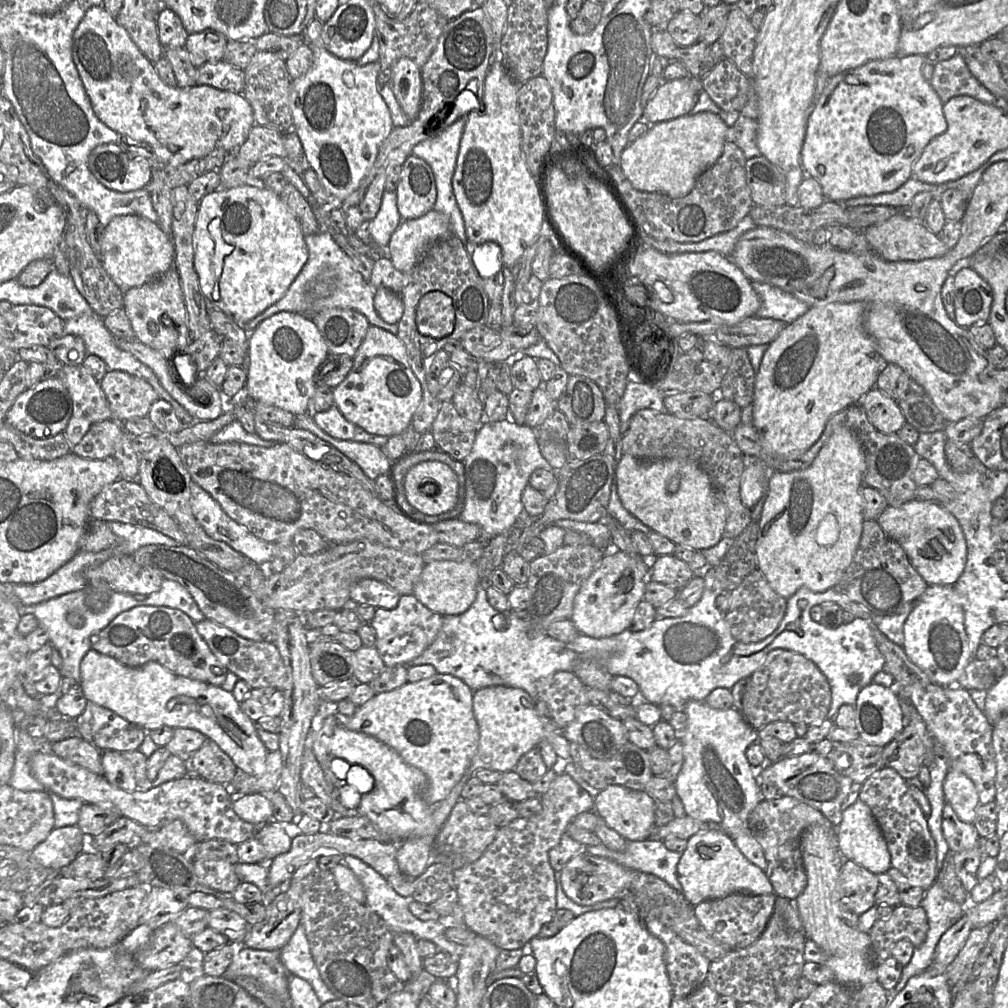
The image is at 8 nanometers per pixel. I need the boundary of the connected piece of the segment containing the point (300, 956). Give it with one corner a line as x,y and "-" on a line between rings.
301,922
288,943
280,950
280,953
287,972
305,979
313,987
322,1004
338,998
320,976

